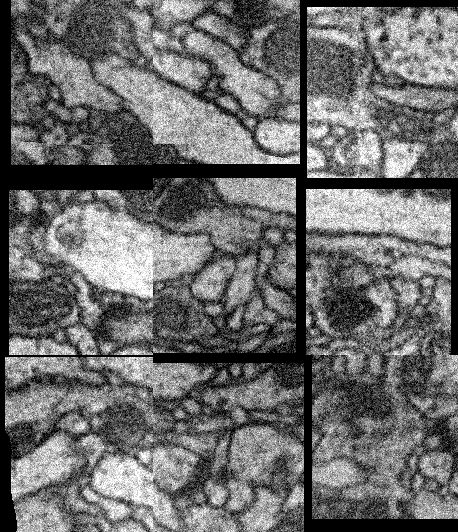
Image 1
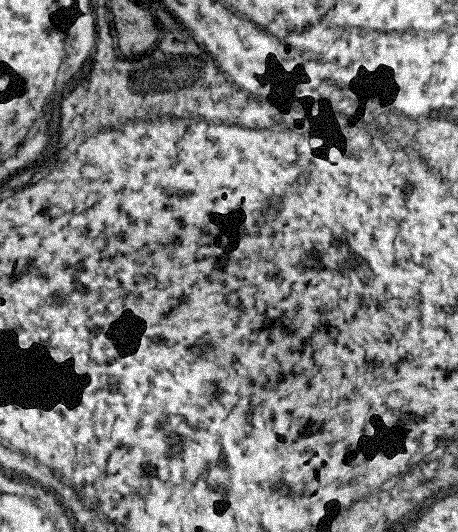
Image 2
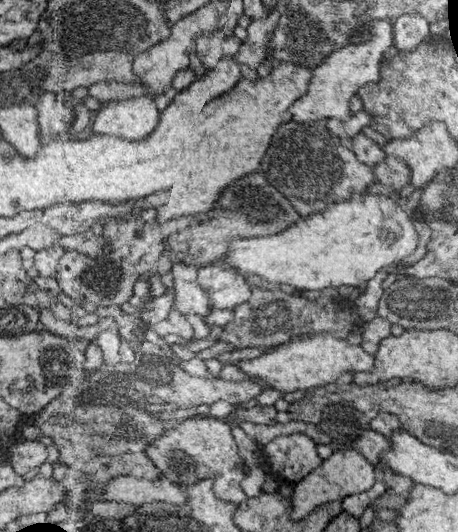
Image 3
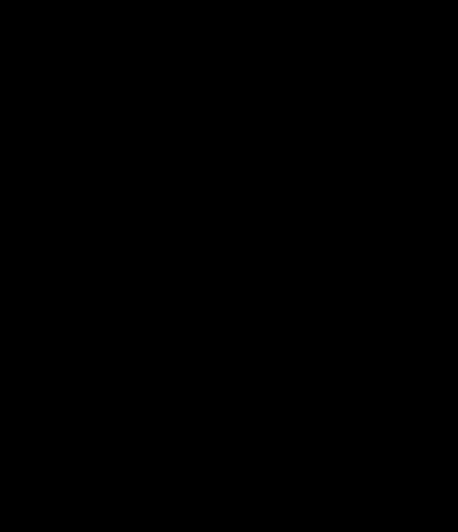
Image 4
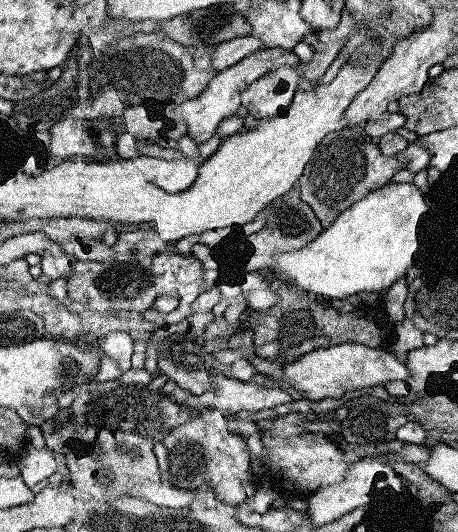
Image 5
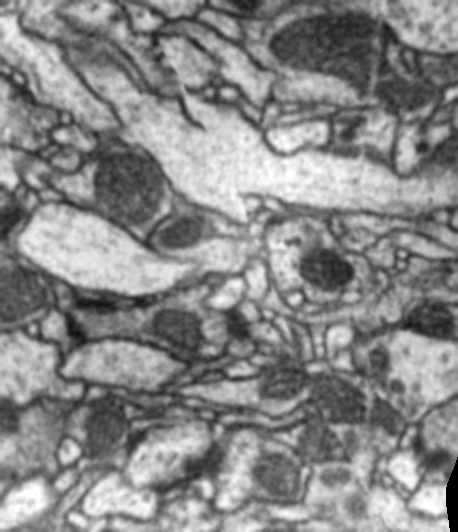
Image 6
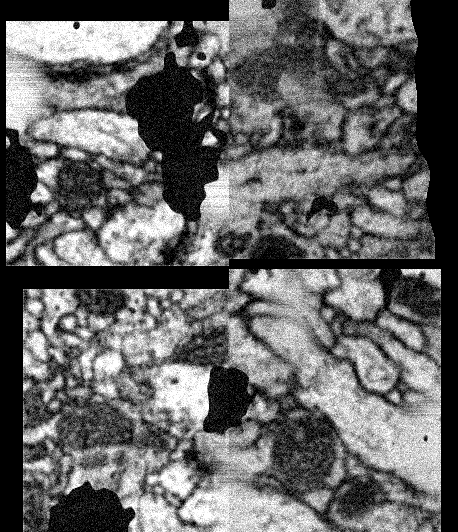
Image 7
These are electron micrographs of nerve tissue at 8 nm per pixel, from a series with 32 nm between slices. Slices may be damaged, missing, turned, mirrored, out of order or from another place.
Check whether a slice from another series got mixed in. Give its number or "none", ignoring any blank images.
2

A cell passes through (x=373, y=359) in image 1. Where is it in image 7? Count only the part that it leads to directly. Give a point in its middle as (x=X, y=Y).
(x=108, y=389)

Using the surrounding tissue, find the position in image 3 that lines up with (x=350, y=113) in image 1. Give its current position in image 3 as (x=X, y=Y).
(x=66, y=73)

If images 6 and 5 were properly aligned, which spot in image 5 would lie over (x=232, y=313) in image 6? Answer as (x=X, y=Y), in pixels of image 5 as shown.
(x=250, y=310)

